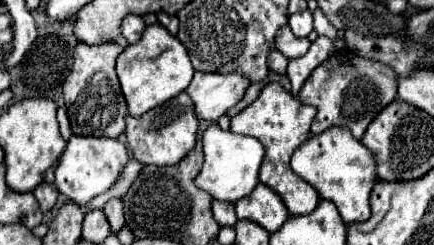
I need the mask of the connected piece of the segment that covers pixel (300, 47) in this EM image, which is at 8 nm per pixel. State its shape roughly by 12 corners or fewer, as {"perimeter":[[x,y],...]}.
{"perimeter":[[289,26],[279,30],[275,46],[289,60],[307,52],[307,38],[297,38]]}

